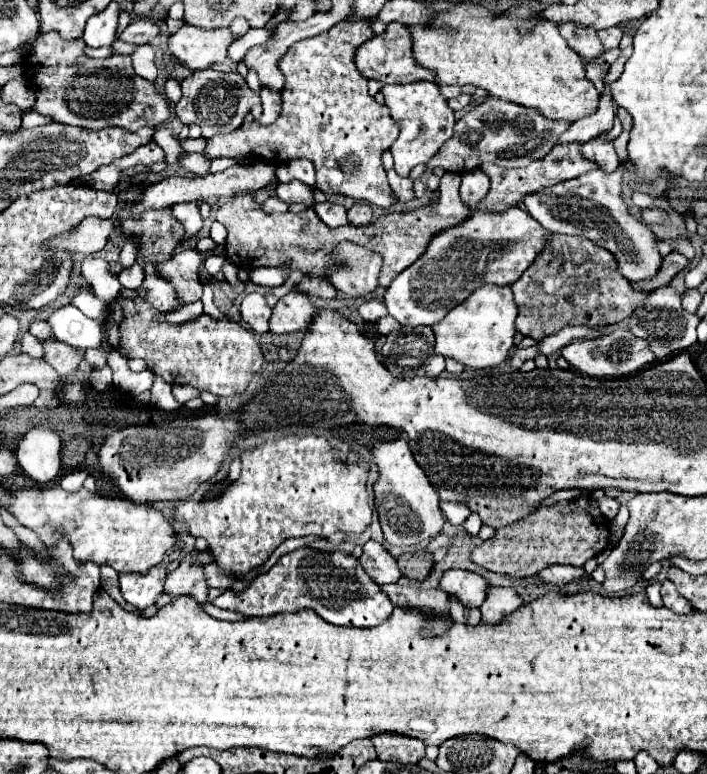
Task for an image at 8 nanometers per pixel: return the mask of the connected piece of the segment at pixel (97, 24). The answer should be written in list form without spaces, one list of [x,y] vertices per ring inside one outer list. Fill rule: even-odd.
[[[112,1],[102,13],[96,13],[94,17],[90,17],[82,35],[86,45],[90,47],[112,45],[116,41],[118,15],[120,15],[120,3]]]

